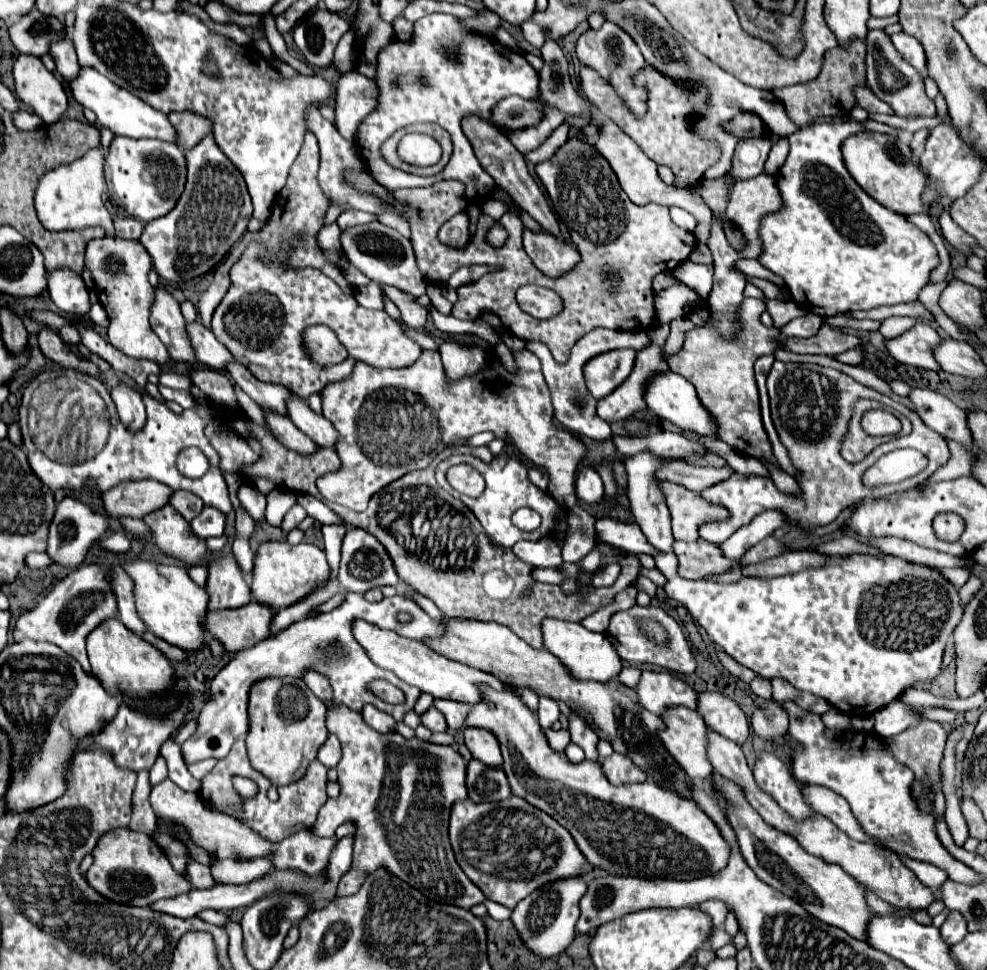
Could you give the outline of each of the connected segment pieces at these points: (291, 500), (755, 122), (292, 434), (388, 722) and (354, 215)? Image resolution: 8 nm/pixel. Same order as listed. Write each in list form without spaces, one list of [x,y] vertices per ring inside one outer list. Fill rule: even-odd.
[[[274,487],[274,491],[270,491],[266,495],[266,521],[274,527],[280,527],[286,511],[296,503],[296,495],[290,493],[288,489],[280,489]]]
[[[738,113],[730,121],[722,125],[730,135],[736,139],[756,139],[756,137],[766,137],[766,127],[764,121],[752,113]]]
[[[266,411],[266,421],[268,421],[268,427],[270,427],[272,435],[284,447],[288,447],[288,449],[292,449],[300,455],[312,455],[312,453],[318,451],[318,445],[308,435],[304,435],[298,427],[294,427],[294,423],[288,417]]]
[[[366,705],[366,709],[362,711],[362,719],[364,719],[366,725],[370,725],[378,733],[388,733],[396,725],[396,721],[388,713],[382,713],[378,709],[372,709],[372,705]]]
[[[348,209],[344,211],[340,217],[338,217],[338,225],[340,229],[344,231],[346,227],[354,227],[354,225],[362,225],[362,223],[370,223],[370,221],[376,221],[376,215],[372,213],[364,213],[364,211],[354,211],[354,209]]]

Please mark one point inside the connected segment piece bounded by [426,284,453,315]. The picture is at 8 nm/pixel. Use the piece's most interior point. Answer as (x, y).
(442, 304)

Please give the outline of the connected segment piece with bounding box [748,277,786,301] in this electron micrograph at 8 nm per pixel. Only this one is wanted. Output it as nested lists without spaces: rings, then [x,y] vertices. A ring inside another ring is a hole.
[[[748,277],[748,281],[750,281],[750,283],[754,283],[756,287],[760,287],[760,289],[764,291],[766,299],[778,299],[778,301],[786,301],[786,295],[782,295],[782,291],[780,291],[780,289],[778,289],[774,283],[764,281],[764,279],[750,279],[750,277]]]

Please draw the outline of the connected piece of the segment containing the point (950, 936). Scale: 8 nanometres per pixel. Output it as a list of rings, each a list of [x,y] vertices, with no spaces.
[[[948,911],[948,917],[946,917],[944,925],[940,927],[940,931],[942,931],[942,937],[946,937],[946,941],[950,941],[950,945],[960,943],[968,933],[964,915],[960,911]]]

